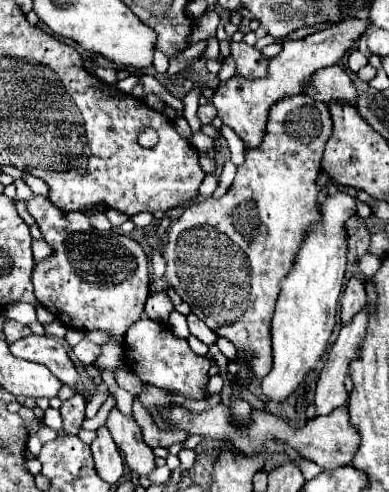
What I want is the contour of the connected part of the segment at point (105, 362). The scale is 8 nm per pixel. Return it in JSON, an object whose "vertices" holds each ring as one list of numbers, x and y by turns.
{"vertices":[[108,342,106,346,101,347,101,354,96,360,96,368,98,370,104,370,104,368,110,368,112,372,121,366,121,357,124,348,120,344,114,344,114,342]]}

